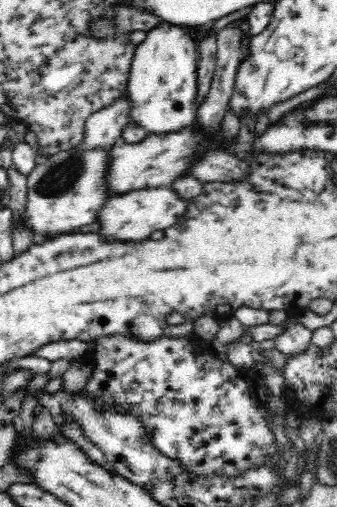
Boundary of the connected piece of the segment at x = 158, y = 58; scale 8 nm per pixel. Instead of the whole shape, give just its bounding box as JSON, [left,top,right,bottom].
[126,22,198,134]

